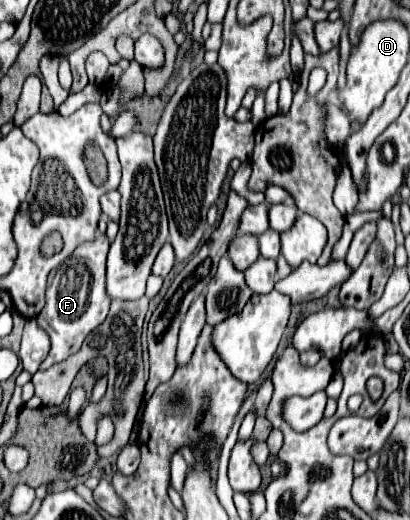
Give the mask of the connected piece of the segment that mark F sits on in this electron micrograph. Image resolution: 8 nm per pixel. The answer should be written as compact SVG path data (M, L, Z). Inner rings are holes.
M98 234L92 242L80 244L54 272L52 284L46 288L46 306L36 316L38 324L48 332L52 340L52 350L48 358L40 364L40 370L48 370L50 366L66 360L82 346L84 338L104 322L110 306L110 298L106 296L106 254L110 242L106 234Z

